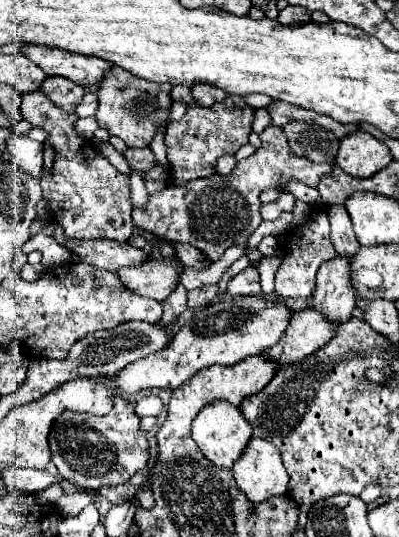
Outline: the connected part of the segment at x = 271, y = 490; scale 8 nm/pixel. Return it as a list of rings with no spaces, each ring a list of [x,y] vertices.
[[[251,439],[247,453],[233,465],[233,477],[249,501],[261,503],[275,495],[287,495],[289,475],[283,467],[281,453],[269,441]]]

